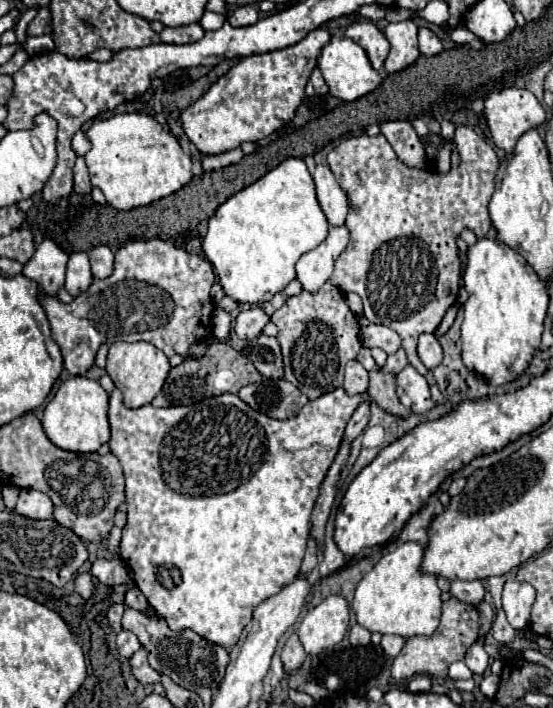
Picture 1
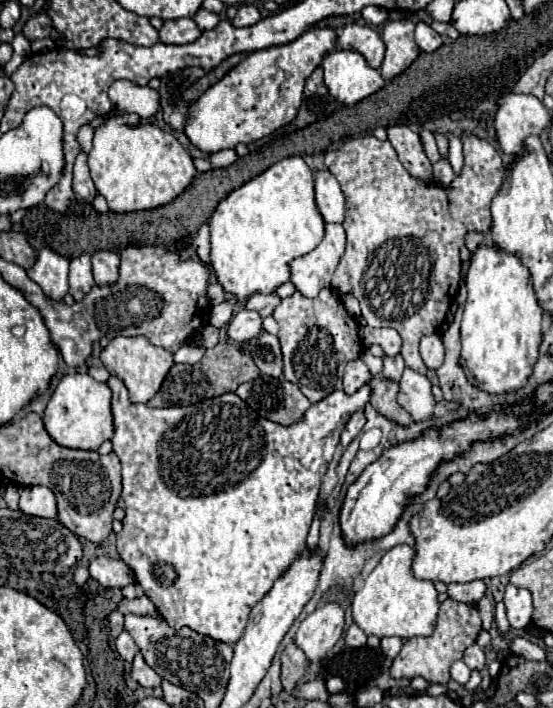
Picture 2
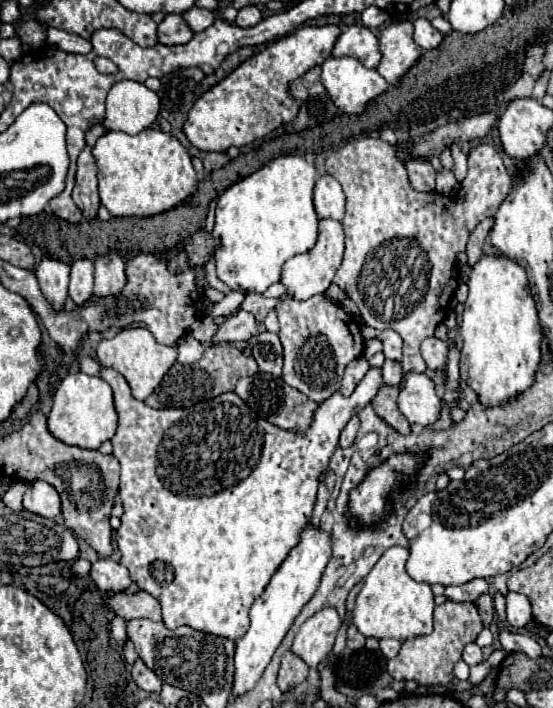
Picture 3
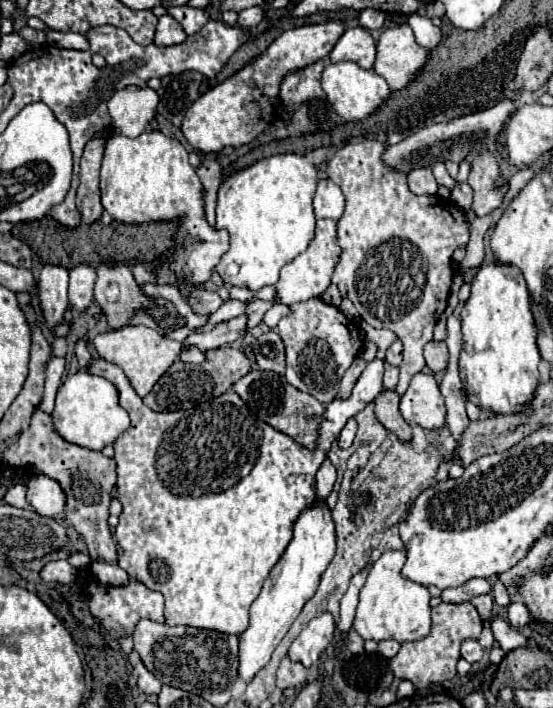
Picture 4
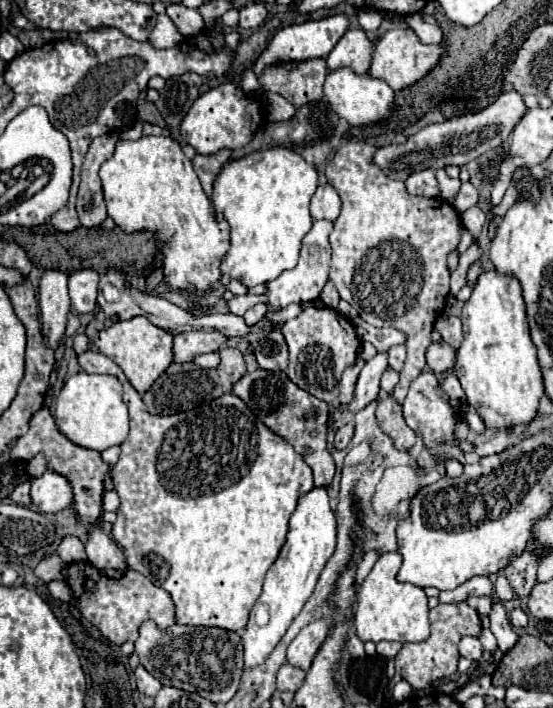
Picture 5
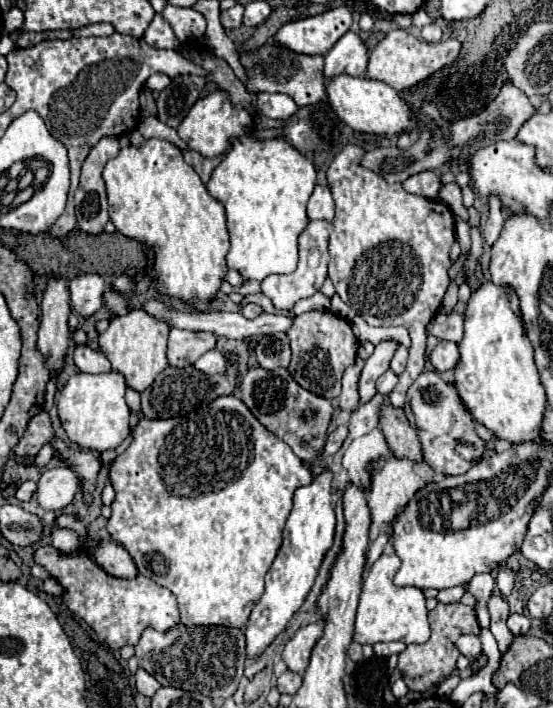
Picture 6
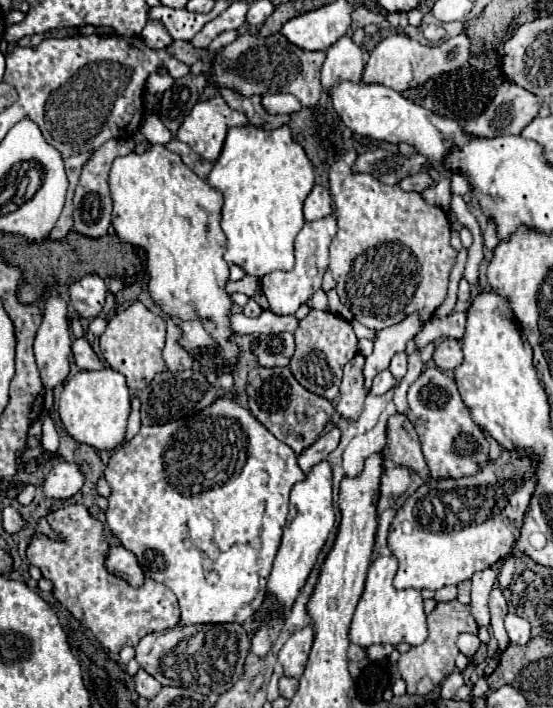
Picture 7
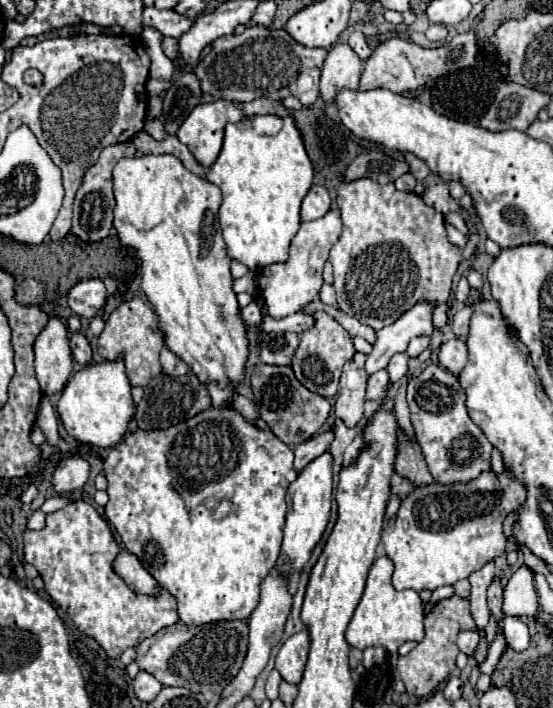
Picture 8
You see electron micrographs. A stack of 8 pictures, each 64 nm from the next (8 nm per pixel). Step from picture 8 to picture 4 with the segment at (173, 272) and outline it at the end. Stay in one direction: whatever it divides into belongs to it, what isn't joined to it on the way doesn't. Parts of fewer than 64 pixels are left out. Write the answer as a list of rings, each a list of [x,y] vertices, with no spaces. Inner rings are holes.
[[[148,130],[142,132],[138,138],[126,138],[126,136],[110,136],[106,142],[106,154],[102,160],[100,168],[100,190],[102,190],[102,204],[106,212],[122,222],[122,224],[144,224],[144,222],[178,222],[180,234],[176,248],[182,252],[172,254],[174,260],[170,262],[170,270],[176,274],[176,278],[184,280],[188,278],[190,284],[206,284],[222,258],[222,254],[228,250],[228,232],[226,230],[216,230],[206,222],[204,214],[204,194],[202,194],[202,184],[196,176],[196,170],[188,162],[188,152],[184,146],[162,134],[160,130]]]

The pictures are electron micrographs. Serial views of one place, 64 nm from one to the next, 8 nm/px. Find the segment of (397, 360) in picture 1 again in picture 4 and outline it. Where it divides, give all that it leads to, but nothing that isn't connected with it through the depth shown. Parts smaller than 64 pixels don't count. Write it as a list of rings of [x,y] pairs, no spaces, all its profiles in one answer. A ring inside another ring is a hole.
[[[386,364],[386,372],[384,372],[384,388],[386,390],[394,390],[398,384],[398,368]]]

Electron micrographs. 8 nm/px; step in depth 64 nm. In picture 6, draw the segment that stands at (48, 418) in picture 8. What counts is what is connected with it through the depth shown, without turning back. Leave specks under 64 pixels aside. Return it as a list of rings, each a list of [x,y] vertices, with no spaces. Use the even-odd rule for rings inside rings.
[[[48,442],[48,444],[44,444],[44,446],[42,446],[42,450],[38,452],[38,456],[36,456],[36,460],[34,460],[34,462],[36,462],[36,466],[46,466],[46,464],[50,462],[50,458],[54,456],[54,452],[56,452],[56,450],[54,450],[54,446],[52,446],[52,442]]]

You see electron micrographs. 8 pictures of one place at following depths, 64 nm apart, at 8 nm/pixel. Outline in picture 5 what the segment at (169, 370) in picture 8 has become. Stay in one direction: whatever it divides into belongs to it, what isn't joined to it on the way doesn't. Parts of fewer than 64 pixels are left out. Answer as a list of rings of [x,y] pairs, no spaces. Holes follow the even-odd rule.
[[[182,332],[174,336],[172,352],[174,352],[174,362],[192,362],[194,356],[214,352],[218,346],[226,342],[226,338],[218,332]]]

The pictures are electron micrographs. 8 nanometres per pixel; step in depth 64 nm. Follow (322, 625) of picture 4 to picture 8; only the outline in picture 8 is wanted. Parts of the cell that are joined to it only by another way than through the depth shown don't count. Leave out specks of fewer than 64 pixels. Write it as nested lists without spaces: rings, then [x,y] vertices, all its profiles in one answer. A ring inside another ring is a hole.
[[[302,630],[302,632],[290,636],[282,644],[282,648],[276,656],[276,670],[282,674],[282,678],[288,684],[300,684],[302,672],[306,666],[306,658],[308,658],[308,648],[310,648],[308,630]]]

